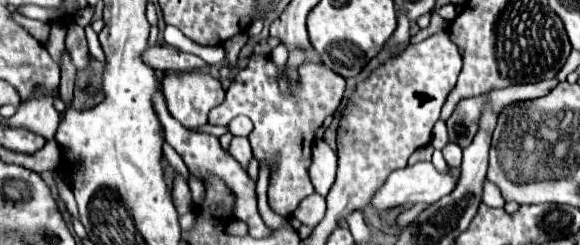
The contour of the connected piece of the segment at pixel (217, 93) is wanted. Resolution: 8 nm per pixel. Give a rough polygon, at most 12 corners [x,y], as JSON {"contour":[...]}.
{"contour":[[203,71],[167,73],[169,113],[187,129],[221,105],[221,81]]}

